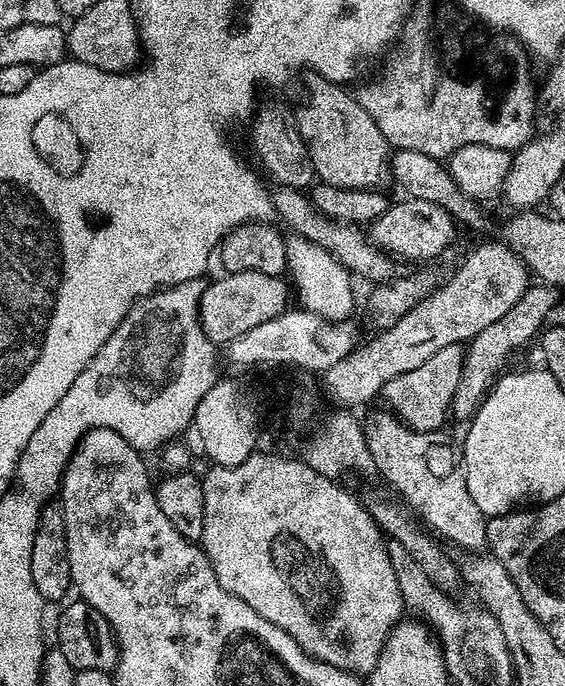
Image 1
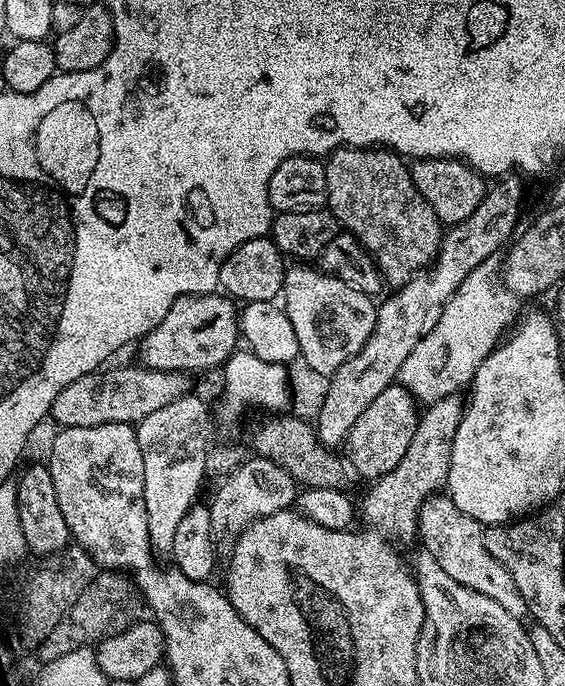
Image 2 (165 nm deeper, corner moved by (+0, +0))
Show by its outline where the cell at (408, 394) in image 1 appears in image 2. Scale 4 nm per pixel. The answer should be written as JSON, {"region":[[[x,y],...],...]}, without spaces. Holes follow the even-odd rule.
{"region":[[[393,382],[362,414],[358,422],[350,430],[346,441],[346,455],[354,466],[357,477],[365,476],[368,482],[375,482],[385,476],[398,462],[402,462],[402,454],[410,450],[410,438],[414,438],[418,419],[418,401],[412,393],[406,391],[398,382]]]}

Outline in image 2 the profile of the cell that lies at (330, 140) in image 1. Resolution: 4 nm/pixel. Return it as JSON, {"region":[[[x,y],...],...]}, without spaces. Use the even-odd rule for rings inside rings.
{"region":[[[341,146],[327,157],[324,173],[328,187],[327,207],[339,223],[371,253],[379,271],[385,277],[388,275],[392,280],[404,282],[411,277],[408,276],[411,272],[424,267],[427,269],[435,261],[436,254],[440,251],[442,223],[431,208],[430,202],[424,200],[418,187],[412,181],[412,170],[406,163],[405,157],[398,156],[382,147],[365,150]]]}

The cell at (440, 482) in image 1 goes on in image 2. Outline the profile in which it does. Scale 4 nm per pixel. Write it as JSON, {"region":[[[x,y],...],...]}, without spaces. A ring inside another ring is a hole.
{"region":[[[447,494],[429,496],[420,508],[418,540],[424,543],[421,544],[423,551],[434,554],[438,566],[442,566],[442,570],[446,570],[454,582],[462,582],[462,586],[478,594],[486,594],[486,598],[494,598],[494,602],[498,602],[498,606],[509,614],[518,618],[527,617],[529,610],[518,586],[514,586],[514,578],[510,578],[506,566],[502,566],[502,562],[498,562],[498,558],[486,550],[484,530],[485,525],[470,518],[470,514],[462,514],[462,510],[454,506],[452,497]]]}

